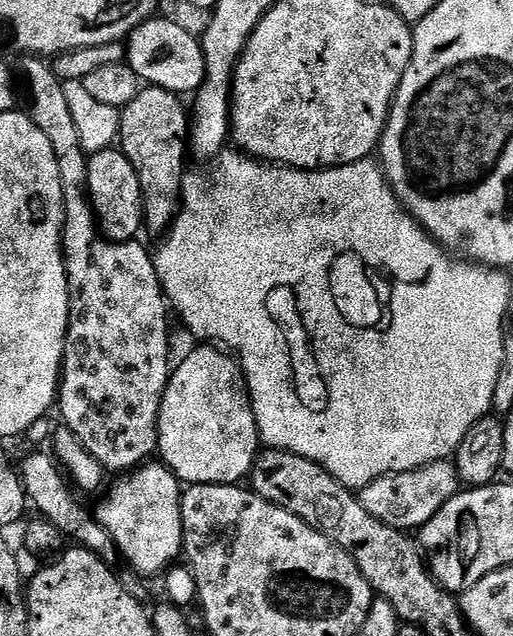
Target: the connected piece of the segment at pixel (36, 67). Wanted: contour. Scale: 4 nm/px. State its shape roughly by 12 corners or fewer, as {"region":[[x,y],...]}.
{"region":[[25,54],[64,194],[63,426],[109,472],[158,451],[170,304],[104,238],[47,58]]}

